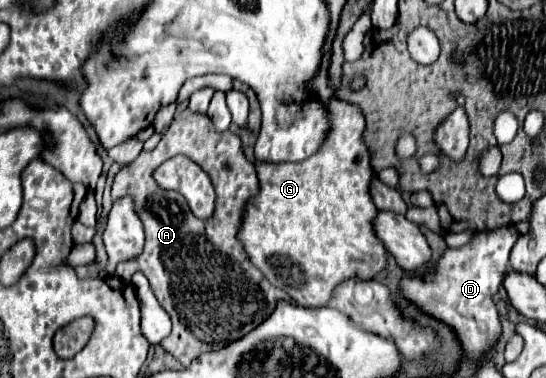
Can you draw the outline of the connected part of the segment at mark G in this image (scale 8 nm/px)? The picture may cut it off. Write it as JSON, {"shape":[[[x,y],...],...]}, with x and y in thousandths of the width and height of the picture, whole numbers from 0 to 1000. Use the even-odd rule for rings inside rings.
{"shape":[[[597,265],[593,286],[601,296],[604,344],[579,407],[553,429],[465,429],[476,508],[462,519],[443,566],[443,593],[436,603],[436,635],[454,672],[458,693],[487,730],[487,741],[520,767],[549,810],[593,810],[608,778],[608,762],[634,735],[685,735],[707,698],[707,667],[681,619],[678,582],[689,566],[689,545],[674,513],[674,481],[685,471],[678,413],[663,381],[667,307],[656,280]]]}

